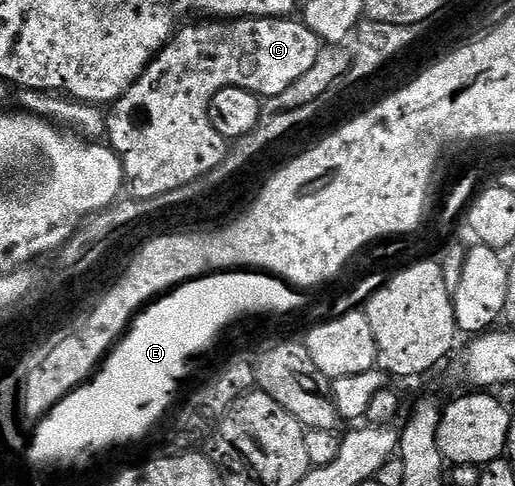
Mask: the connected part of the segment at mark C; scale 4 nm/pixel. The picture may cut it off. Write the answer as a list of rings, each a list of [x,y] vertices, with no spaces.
[[[244,17],[230,21],[199,22],[203,23],[195,23],[192,27],[180,26],[168,43],[159,50],[158,55],[155,56],[155,60],[147,66],[145,73],[141,73],[141,77],[137,77],[134,85],[117,102],[110,104],[109,110],[106,112],[105,135],[111,138],[109,146],[119,156],[119,160],[123,166],[126,190],[135,199],[155,198],[160,196],[161,193],[168,193],[169,190],[181,189],[183,185],[189,185],[193,181],[204,178],[217,165],[221,165],[222,159],[227,155],[229,143],[221,133],[217,133],[217,129],[213,129],[213,121],[209,121],[209,105],[213,101],[213,97],[217,97],[217,93],[221,93],[221,89],[225,89],[226,87],[246,87],[249,93],[260,97],[281,94],[285,92],[285,89],[289,89],[289,85],[293,81],[300,80],[316,64],[321,46],[320,38],[303,21],[295,17],[284,17],[282,19],[252,19]]]

